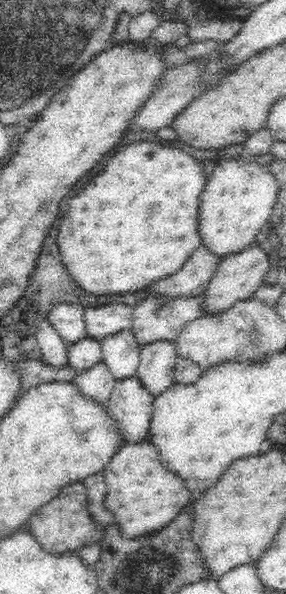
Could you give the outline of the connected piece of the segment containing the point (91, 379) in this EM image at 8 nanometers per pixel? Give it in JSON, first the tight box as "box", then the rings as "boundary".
{"box":[71,363,116,405],"boundary":[[[103,363],[74,376],[71,383],[75,385],[83,398],[101,405],[109,400],[116,384]]]}

